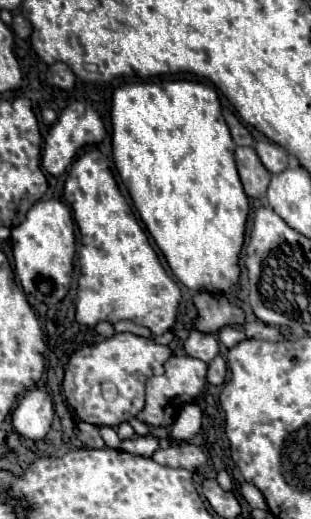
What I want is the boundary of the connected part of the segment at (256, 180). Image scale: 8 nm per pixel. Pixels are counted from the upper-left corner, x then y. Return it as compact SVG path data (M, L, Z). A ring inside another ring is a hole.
M237 147L235 149L235 161L239 169L241 183L245 187L245 193L249 197L263 197L267 193L271 173L261 163L259 155L253 147Z

